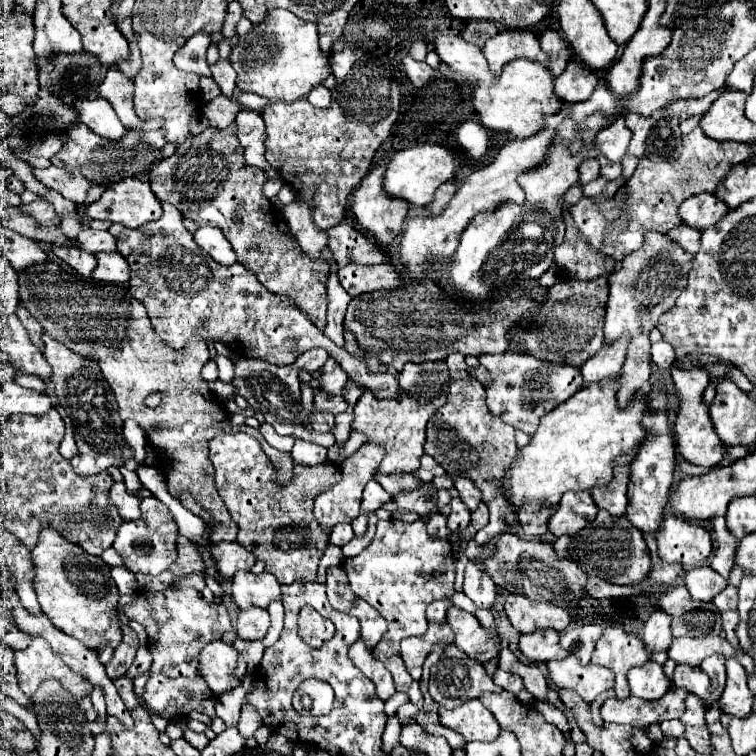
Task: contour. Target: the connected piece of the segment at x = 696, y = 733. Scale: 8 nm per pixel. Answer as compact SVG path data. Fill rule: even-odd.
M693 693L685 699L685 713L681 717L685 725L685 739L697 753L711 753L711 733L705 723L705 705Z

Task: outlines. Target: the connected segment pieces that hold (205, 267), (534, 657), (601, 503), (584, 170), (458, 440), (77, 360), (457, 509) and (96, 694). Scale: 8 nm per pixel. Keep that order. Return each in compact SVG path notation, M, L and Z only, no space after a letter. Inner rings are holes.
M163 203L163 215L155 223L141 225L139 229L113 223L109 231L115 235L119 253L131 269L129 293L147 307L155 333L173 349L181 349L189 341L189 333L199 329L205 329L211 341L223 341L233 355L263 357L273 365L293 365L307 349L323 347L351 379L371 389L375 397L397 397L399 385L395 373L369 373L365 361L353 359L345 347L337 347L291 299L267 291L241 263L231 267L217 265L197 247L173 205Z
M553 629L537 631L531 635L521 635L519 649L529 661L551 661L551 659L565 659L569 653L559 645L559 633Z
M621 465L615 467L615 475L609 485L591 489L593 501L599 509L605 509L607 513L621 517L627 509L627 483L629 483L629 467Z
M591 159L591 161L585 161L581 167L579 167L579 173L581 173L581 183L589 183L593 179L599 177L599 161L597 159Z
M465 377L451 383L447 403L427 423L425 453L431 455L445 469L447 475L469 477L481 489L483 501L489 509L489 523L473 537L477 544L485 544L491 537L503 531L513 534L519 531L521 524L517 514L503 497L501 487L501 481L517 453L515 429L487 409L485 387L479 381L475 381L473 377Z
M45 335L45 359L51 365L55 395L73 425L73 439L77 445L77 455L71 459L73 471L77 475L93 475L109 467L123 467L127 459L133 459L133 449L125 443L123 419L119 417L117 401L107 381L103 381L99 365L79 357L49 335Z
M453 499L451 501L451 515L449 515L449 529L451 531L463 531L471 521L471 511L463 505L461 499Z
M93 689L91 699L93 699L93 707L95 707L97 713L99 713L99 721L105 721L107 713L105 713L105 697L103 697L103 691L101 691L101 689Z

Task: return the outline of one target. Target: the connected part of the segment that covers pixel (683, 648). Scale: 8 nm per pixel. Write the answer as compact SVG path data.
M715 635L703 637L703 639L691 639L691 637L673 639L673 645L667 653L675 663L685 663L689 667L699 667L705 657L715 655L715 653L723 657L741 655L741 651L737 651L727 639L721 639Z

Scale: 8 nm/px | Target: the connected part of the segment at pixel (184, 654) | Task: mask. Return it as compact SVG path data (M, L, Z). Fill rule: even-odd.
M167 587L157 593L137 593L123 611L129 619L139 621L149 635L149 651L153 655L151 679L145 687L145 703L165 719L201 711L215 719L215 695L207 689L199 673L199 649L207 641L219 641L225 631L231 631L231 619L223 605L207 603L195 589Z

